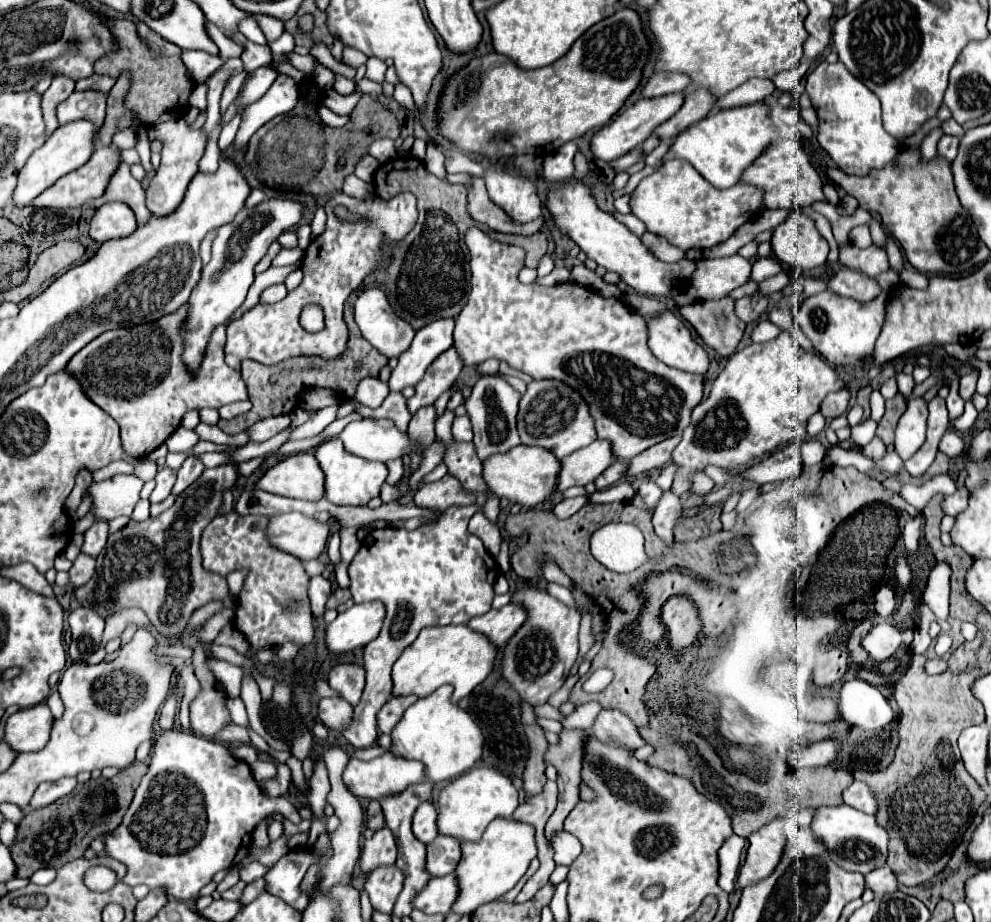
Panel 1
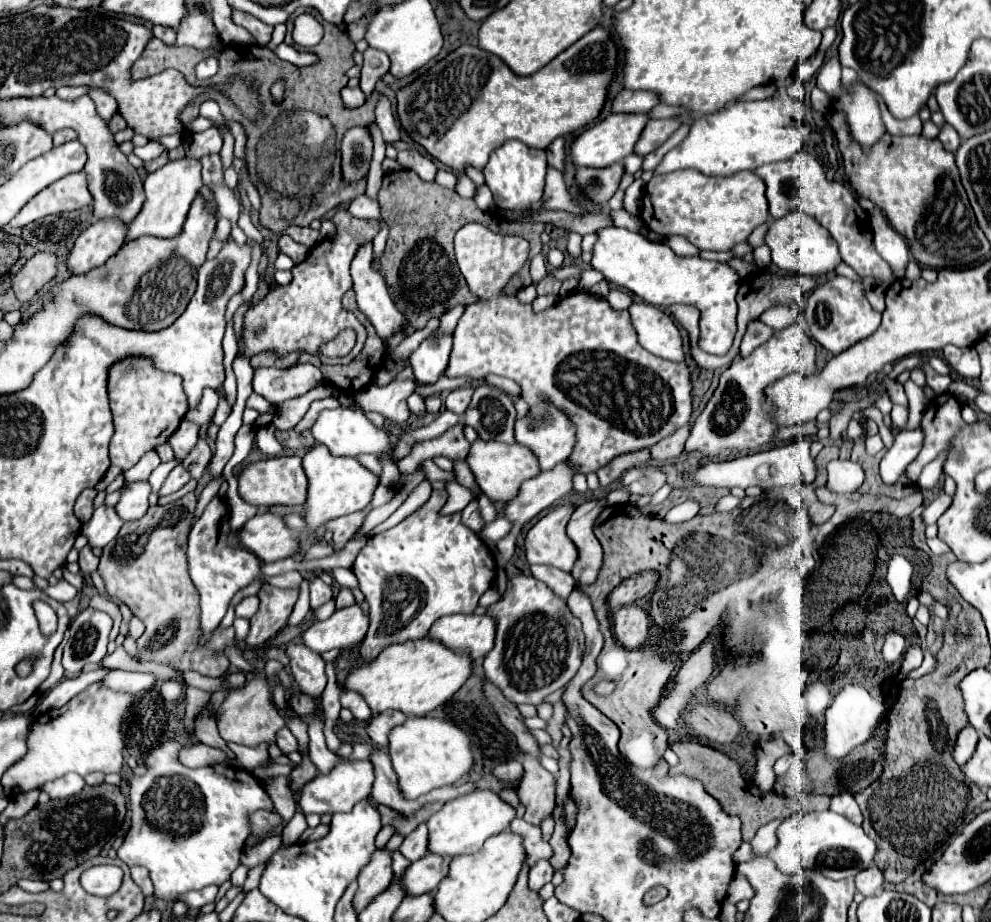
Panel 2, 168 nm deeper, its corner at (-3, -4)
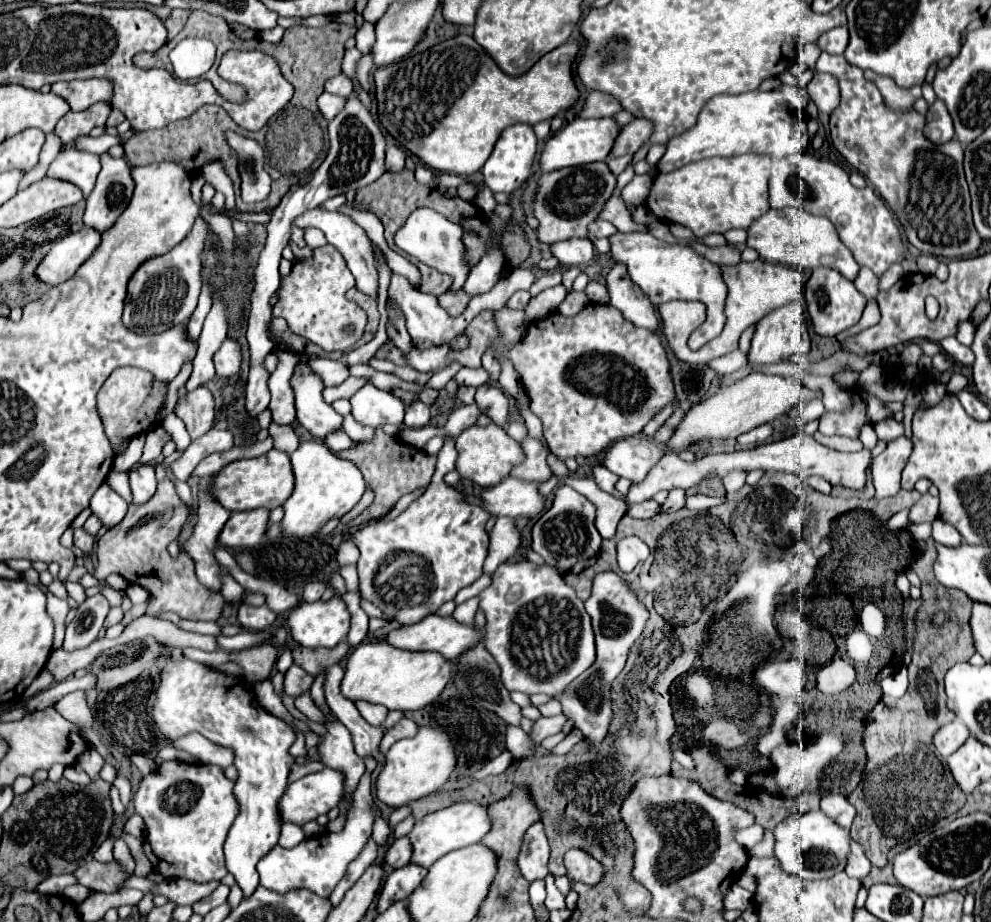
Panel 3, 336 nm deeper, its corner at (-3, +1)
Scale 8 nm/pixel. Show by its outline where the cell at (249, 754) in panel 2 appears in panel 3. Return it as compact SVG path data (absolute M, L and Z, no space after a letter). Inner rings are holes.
M186 657L178 663L168 663L162 669L152 717L170 741L198 731L212 743L234 749L234 765L240 773L234 795L240 805L240 815L230 827L224 855L226 867L236 877L244 897L252 895L252 889L258 887L256 863L278 843L280 837L280 799L288 787L288 771L294 763L288 749L294 743L296 733L258 705L254 691L244 685L244 679L232 679L230 675L218 673Z

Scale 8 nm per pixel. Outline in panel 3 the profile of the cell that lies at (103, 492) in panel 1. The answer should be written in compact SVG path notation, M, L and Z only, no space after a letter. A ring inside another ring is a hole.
M140 465L130 471L130 489L132 489L132 505L146 503L156 491L156 477L152 465Z

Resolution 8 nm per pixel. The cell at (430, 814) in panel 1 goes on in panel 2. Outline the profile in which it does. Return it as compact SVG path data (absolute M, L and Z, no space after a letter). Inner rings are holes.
M420 824L414 832L410 832L402 846L400 846L400 852L410 860L410 862L416 862L420 860L422 856L428 854L428 828L426 824Z

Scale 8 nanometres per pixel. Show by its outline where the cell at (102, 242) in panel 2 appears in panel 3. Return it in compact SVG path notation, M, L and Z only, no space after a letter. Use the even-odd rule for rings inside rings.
M82 227L80 231L60 239L42 259L36 275L50 285L68 281L74 275L74 271L98 249L100 237L100 231L92 227Z

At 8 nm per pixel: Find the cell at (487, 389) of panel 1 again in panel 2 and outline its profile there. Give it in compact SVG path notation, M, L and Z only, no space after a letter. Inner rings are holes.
M488 384L474 390L472 402L464 412L464 422L474 426L482 440L500 440L506 444L514 440L516 410L508 394Z

